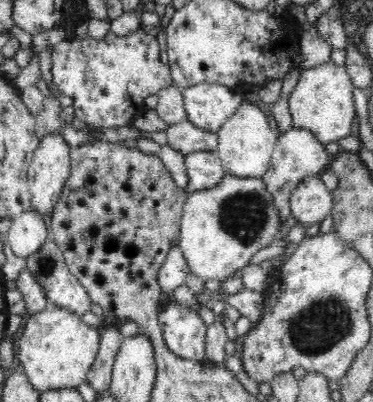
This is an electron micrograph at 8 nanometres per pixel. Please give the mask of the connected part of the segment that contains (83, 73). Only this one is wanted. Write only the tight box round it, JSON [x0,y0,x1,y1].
[51,30,174,130]

